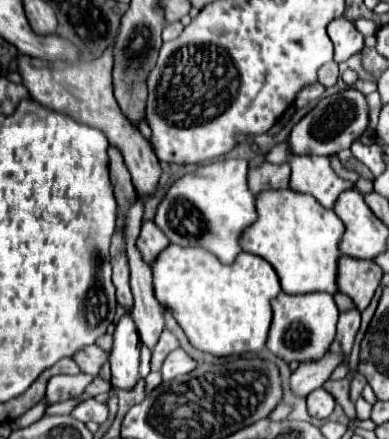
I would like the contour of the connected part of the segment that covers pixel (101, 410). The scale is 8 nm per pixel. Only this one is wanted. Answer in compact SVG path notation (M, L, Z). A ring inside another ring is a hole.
M84 400L74 412L72 412L74 418L82 420L82 422L106 422L108 420L108 406L102 404L102 402L96 402L96 400Z

